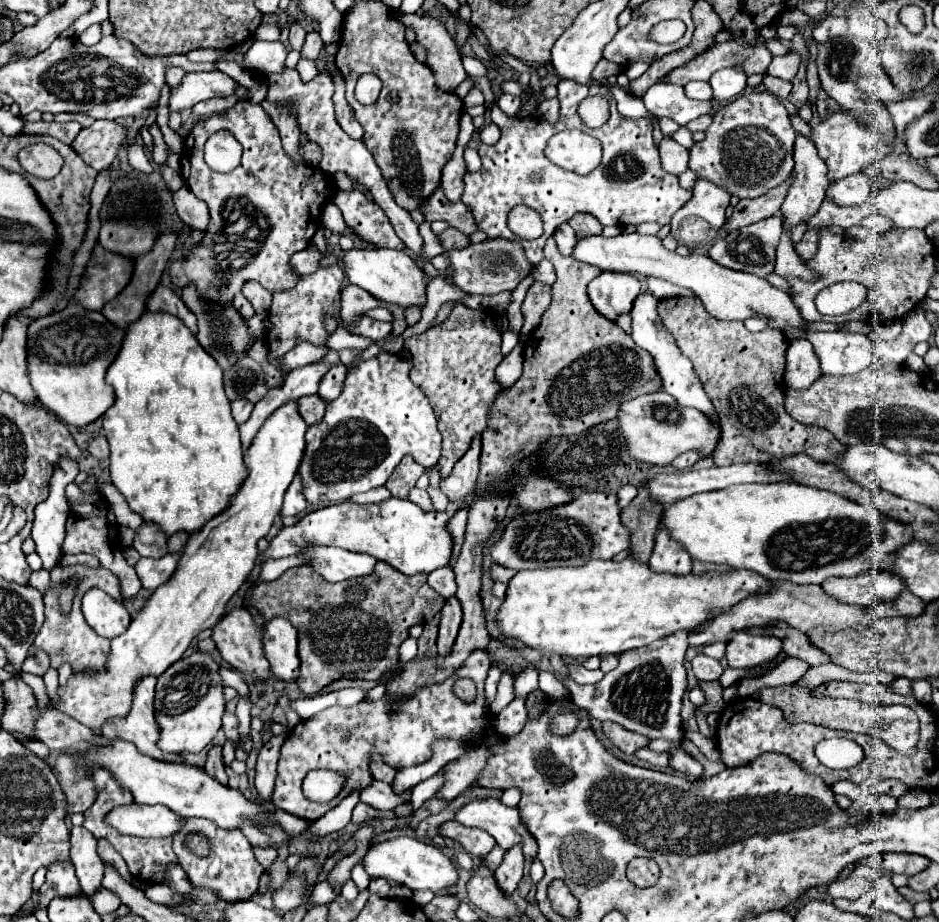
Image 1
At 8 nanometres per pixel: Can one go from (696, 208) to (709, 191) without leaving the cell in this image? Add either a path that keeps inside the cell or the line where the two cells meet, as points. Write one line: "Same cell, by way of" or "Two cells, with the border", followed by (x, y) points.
Same cell, by way of (708, 200)

